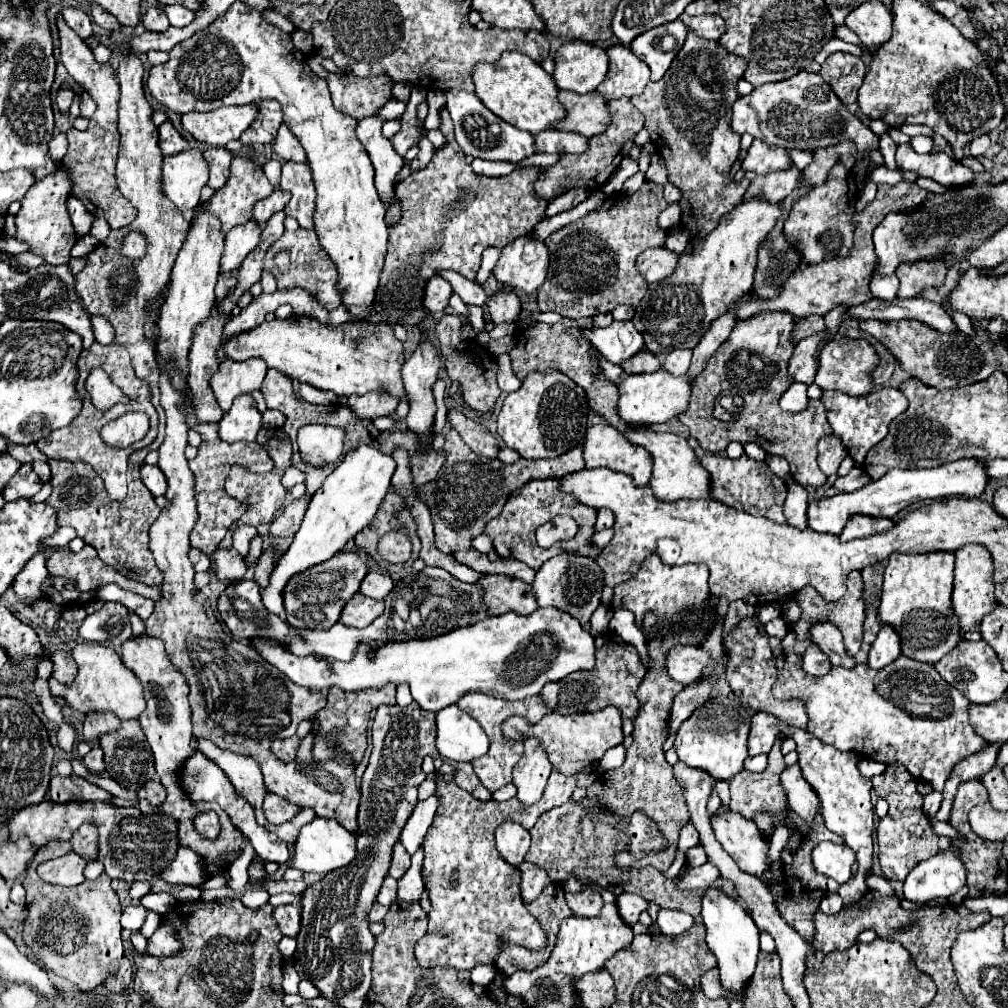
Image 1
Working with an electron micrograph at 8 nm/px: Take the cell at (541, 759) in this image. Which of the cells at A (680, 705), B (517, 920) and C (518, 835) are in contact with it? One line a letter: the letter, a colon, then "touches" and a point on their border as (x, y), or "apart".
A: apart
B: touches (540, 796)
C: apart

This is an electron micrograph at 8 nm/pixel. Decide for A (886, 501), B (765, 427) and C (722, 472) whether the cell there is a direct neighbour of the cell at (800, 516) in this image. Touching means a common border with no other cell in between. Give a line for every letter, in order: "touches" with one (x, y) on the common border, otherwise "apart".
A: touches (806, 513)
B: touches (798, 483)
C: touches (783, 503)

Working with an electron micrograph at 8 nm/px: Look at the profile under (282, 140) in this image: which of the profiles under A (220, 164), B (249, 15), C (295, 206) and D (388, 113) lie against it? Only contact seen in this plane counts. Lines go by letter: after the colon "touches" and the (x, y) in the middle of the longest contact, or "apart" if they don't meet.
A: apart
B: touches (297, 140)
C: touches (294, 161)
D: apart

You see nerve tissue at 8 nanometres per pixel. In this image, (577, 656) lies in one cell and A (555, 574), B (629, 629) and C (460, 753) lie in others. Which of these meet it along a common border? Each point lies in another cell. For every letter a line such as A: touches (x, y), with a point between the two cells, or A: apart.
A: touches (564, 611)
B: apart
C: touches (446, 705)

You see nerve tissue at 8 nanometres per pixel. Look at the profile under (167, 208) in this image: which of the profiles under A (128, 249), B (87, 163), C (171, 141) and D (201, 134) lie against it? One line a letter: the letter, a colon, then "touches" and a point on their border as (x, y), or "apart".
A: touches (125, 237)
B: touches (117, 159)
C: touches (158, 142)
D: apart

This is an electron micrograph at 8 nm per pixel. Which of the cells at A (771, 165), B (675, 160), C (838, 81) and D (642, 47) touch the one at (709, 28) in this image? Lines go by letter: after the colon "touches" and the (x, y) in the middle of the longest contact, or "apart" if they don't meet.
A: apart
B: touches (702, 36)
C: apart
D: touches (684, 23)

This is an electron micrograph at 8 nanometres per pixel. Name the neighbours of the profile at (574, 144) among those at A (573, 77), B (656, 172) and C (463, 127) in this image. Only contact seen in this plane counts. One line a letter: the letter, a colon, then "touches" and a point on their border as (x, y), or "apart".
A: apart
B: apart
C: touches (535, 143)

